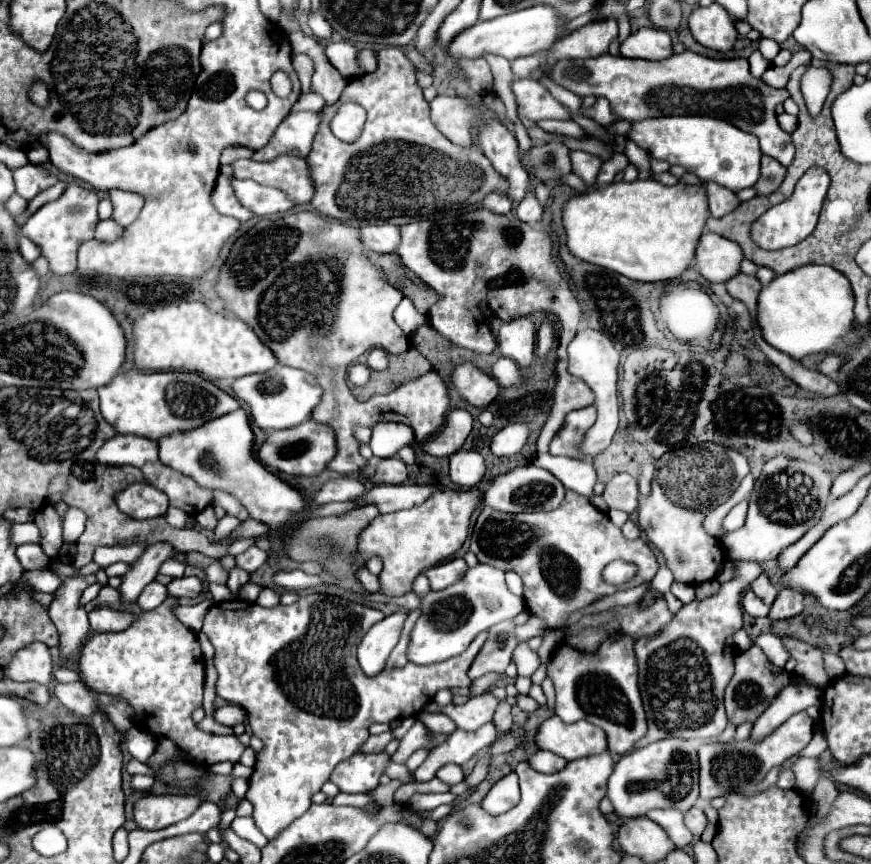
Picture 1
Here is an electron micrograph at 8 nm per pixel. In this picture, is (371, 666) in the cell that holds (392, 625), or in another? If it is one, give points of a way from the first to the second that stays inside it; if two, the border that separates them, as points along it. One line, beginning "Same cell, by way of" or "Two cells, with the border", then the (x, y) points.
Same cell, by way of (371, 654)

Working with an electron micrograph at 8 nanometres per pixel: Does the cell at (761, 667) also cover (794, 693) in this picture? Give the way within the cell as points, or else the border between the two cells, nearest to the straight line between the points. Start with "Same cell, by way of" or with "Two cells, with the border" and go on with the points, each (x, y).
Two cells, with the border (754, 723), (759, 719), (759, 716), (763, 715), (763, 712), (766, 712), (771, 702), (784, 687), (787, 687), (790, 683), (811, 685)

